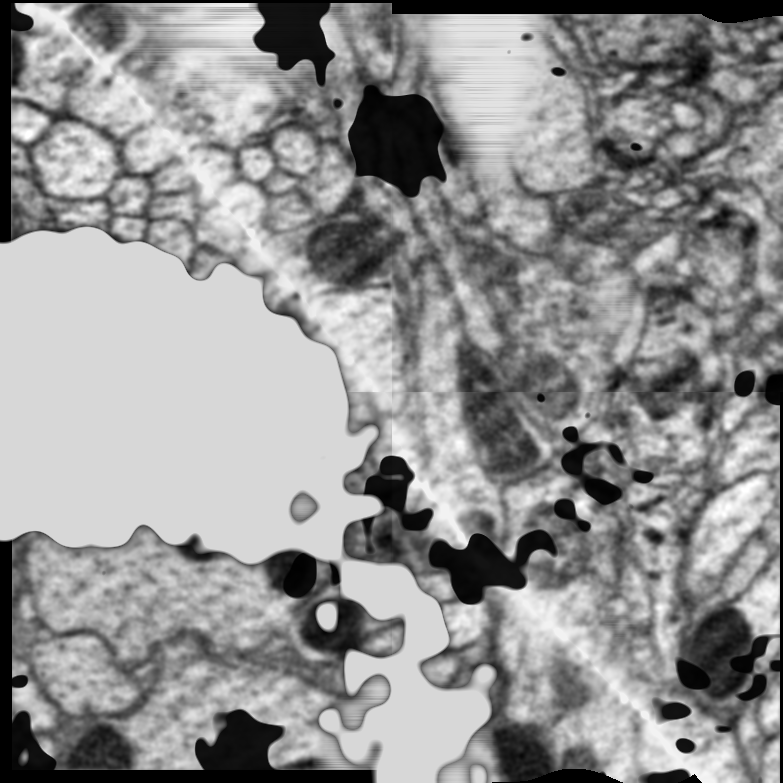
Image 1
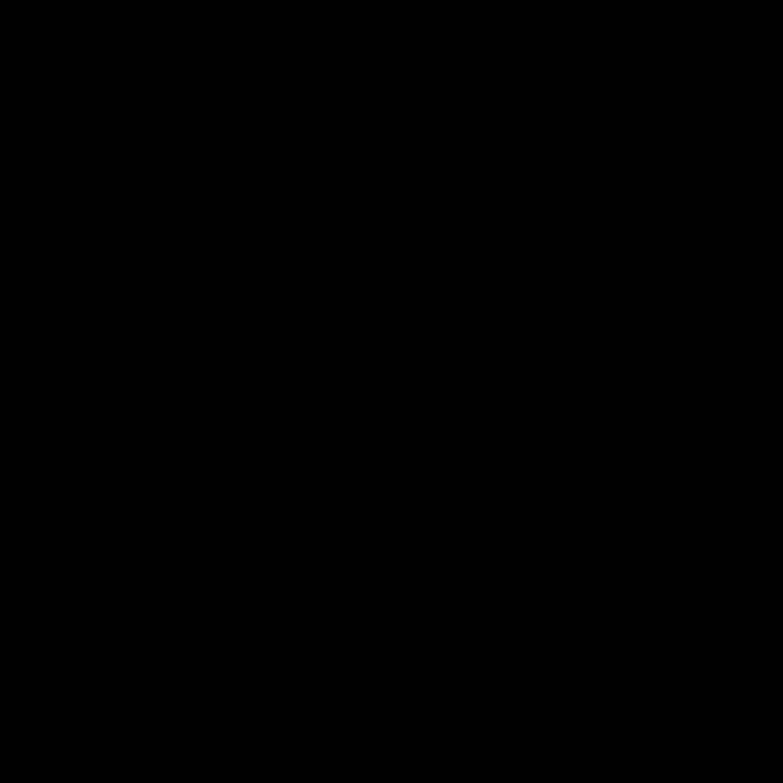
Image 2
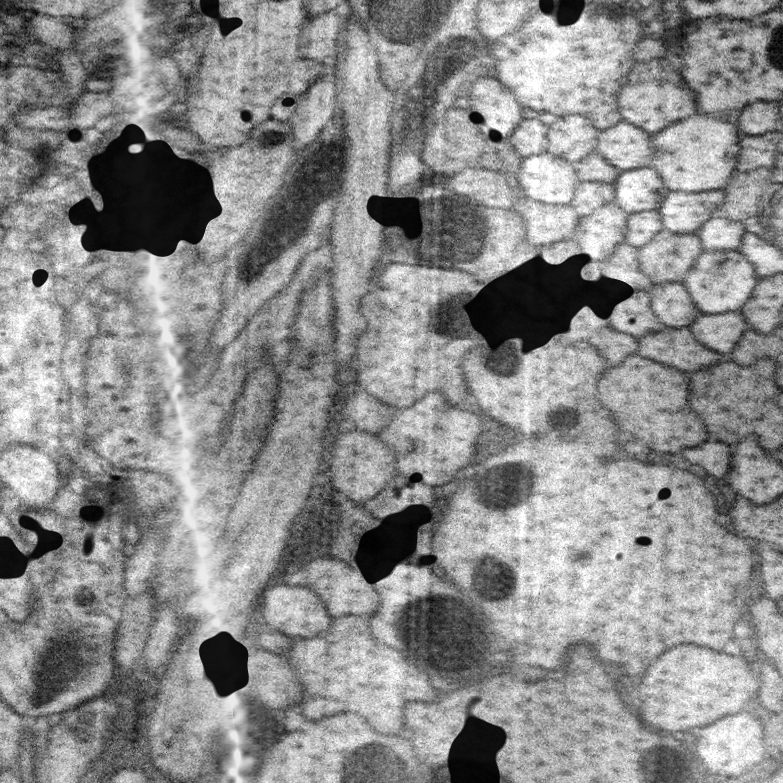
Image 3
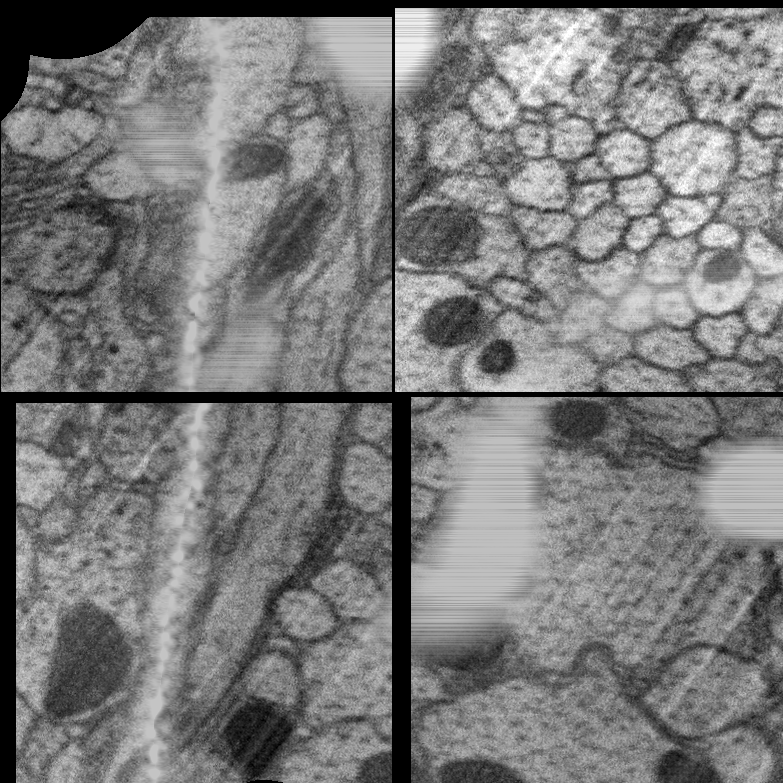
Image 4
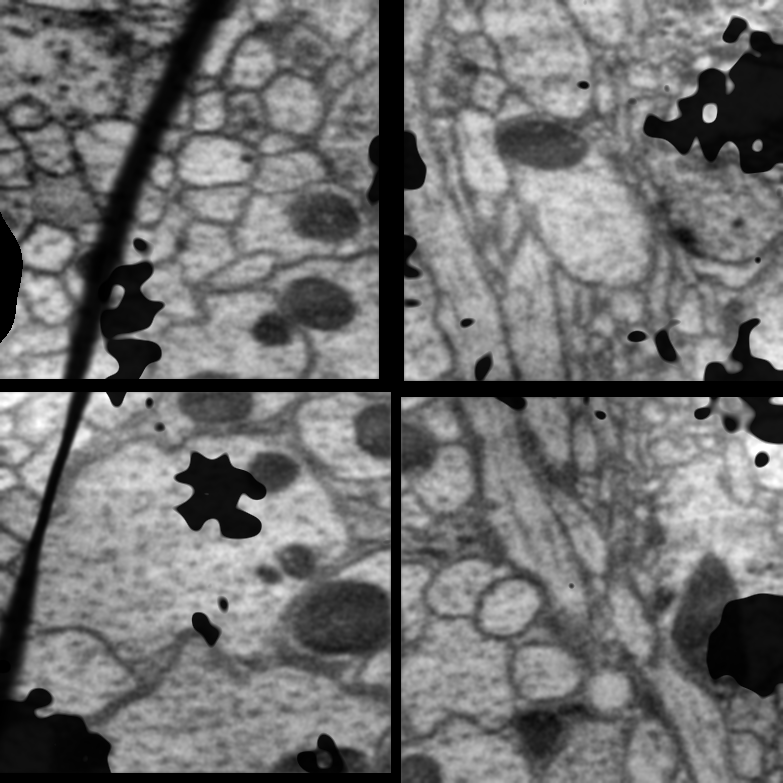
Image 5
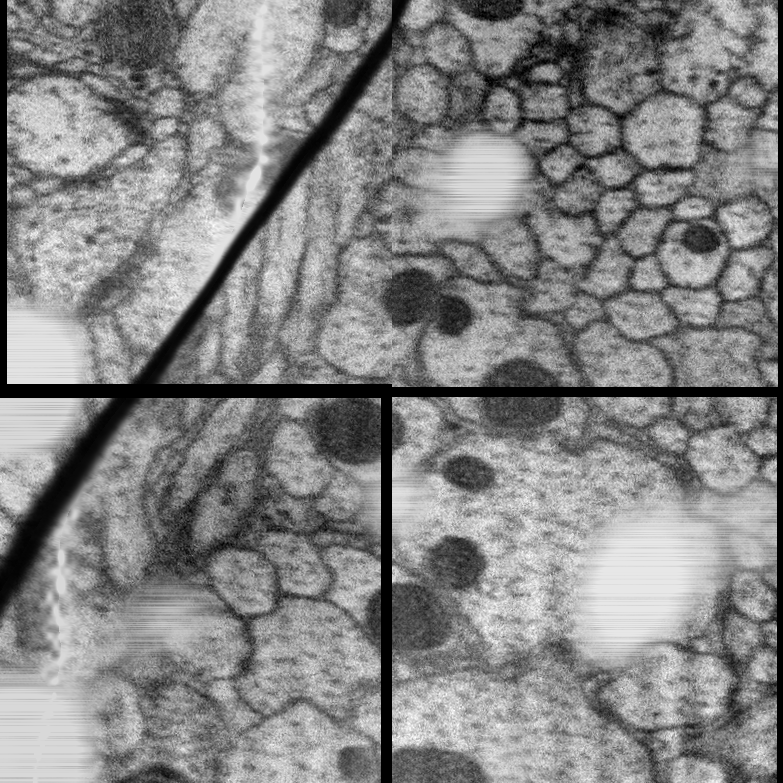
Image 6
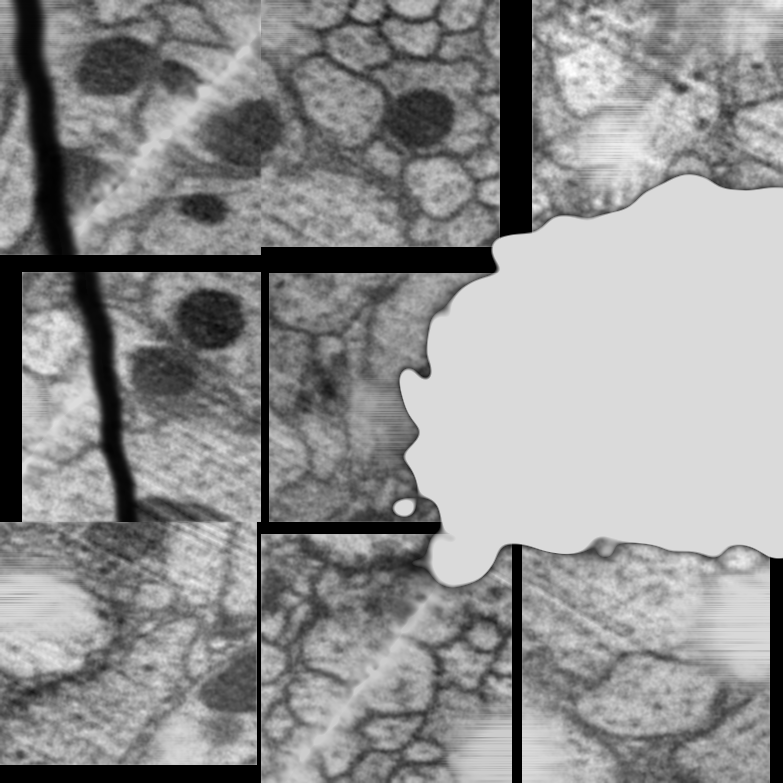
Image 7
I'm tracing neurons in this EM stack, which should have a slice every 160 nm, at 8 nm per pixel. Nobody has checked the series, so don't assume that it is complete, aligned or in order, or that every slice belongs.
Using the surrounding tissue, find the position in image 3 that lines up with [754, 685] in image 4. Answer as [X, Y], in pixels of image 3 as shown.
[734, 681]

